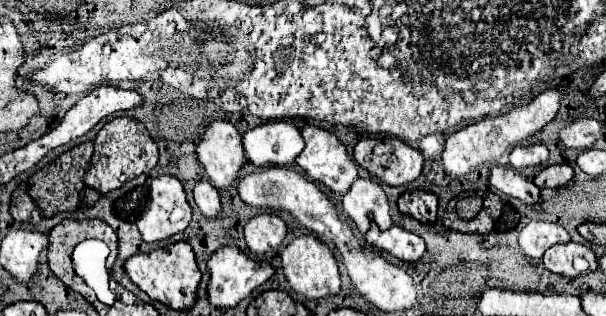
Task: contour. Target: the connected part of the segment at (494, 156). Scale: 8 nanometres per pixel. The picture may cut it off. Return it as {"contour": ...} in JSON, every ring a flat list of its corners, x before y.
{"contour":[[554,87,554,89,546,89,544,93,540,93,536,99,532,99,528,105,512,109,508,113,502,113,498,117,488,117,482,119,478,123,472,123,456,133,452,133,444,145,444,153,442,153,442,165,446,169,448,175,460,177,466,175,470,171,476,171,476,167,480,163,496,163,502,153,514,145,518,145,522,139,534,135,536,131,540,131,546,123,550,123,558,109,560,109,560,97,562,97,562,89]]}

